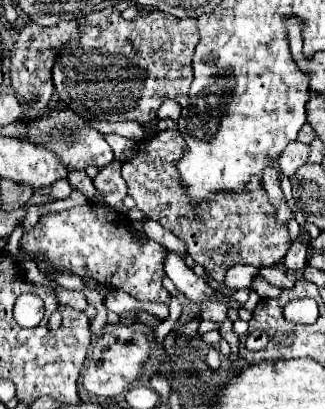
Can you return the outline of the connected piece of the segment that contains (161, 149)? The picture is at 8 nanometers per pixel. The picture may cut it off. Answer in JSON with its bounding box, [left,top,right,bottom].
[122,129,290,283]

